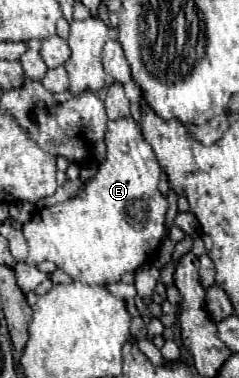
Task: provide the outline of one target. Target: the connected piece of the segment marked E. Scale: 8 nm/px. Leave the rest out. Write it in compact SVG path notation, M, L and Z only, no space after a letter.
M133 117L107 123L107 155L97 175L75 197L45 207L21 231L29 245L29 265L53 261L61 271L85 285L117 283L123 273L139 269L167 235L167 199L159 193L161 165L143 139Z

